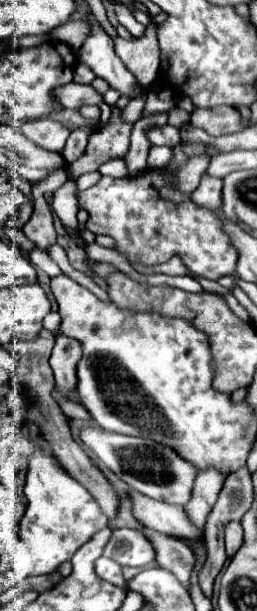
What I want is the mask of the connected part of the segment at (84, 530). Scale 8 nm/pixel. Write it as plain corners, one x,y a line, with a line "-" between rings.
41,449
31,457
25,497
27,511
21,519
21,537
29,543
35,575
57,571
57,563
69,561
73,553
93,537
93,533
105,529
109,523
91,493
59,465
49,449

